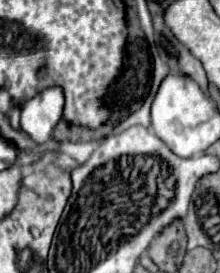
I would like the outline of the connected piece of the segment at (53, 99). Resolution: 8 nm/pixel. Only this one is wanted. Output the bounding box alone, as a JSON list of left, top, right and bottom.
[20,86,64,144]

